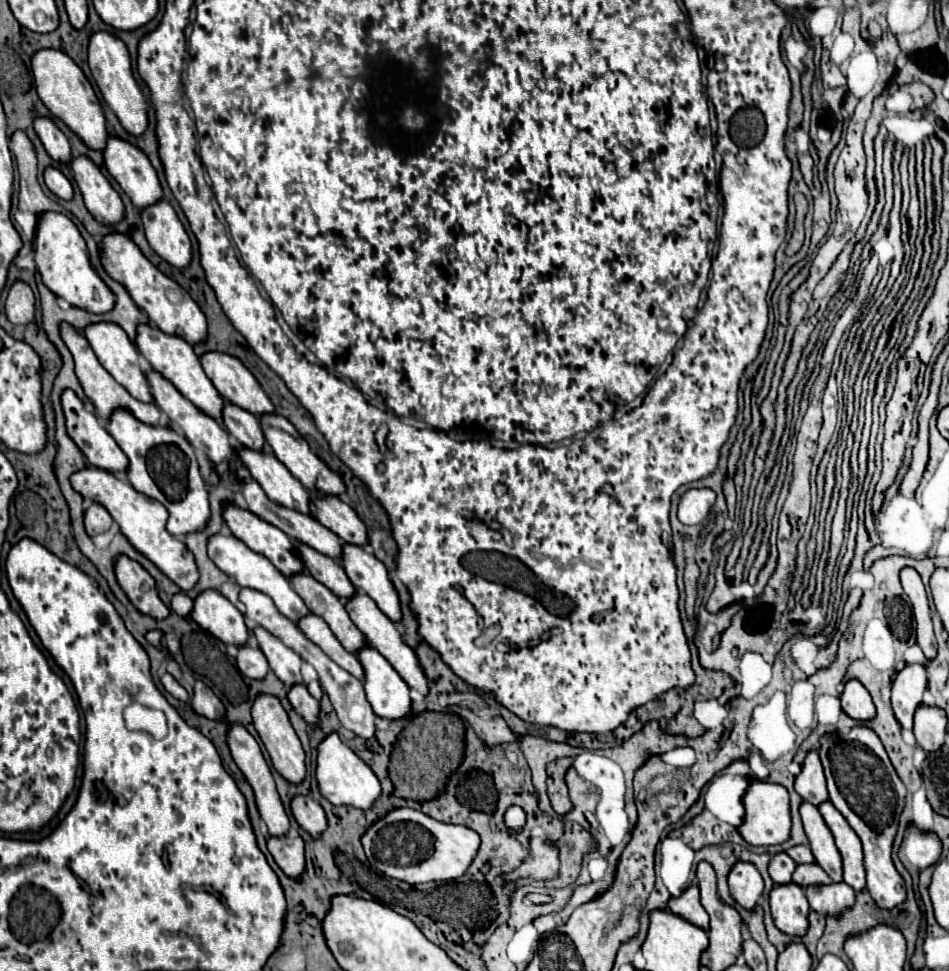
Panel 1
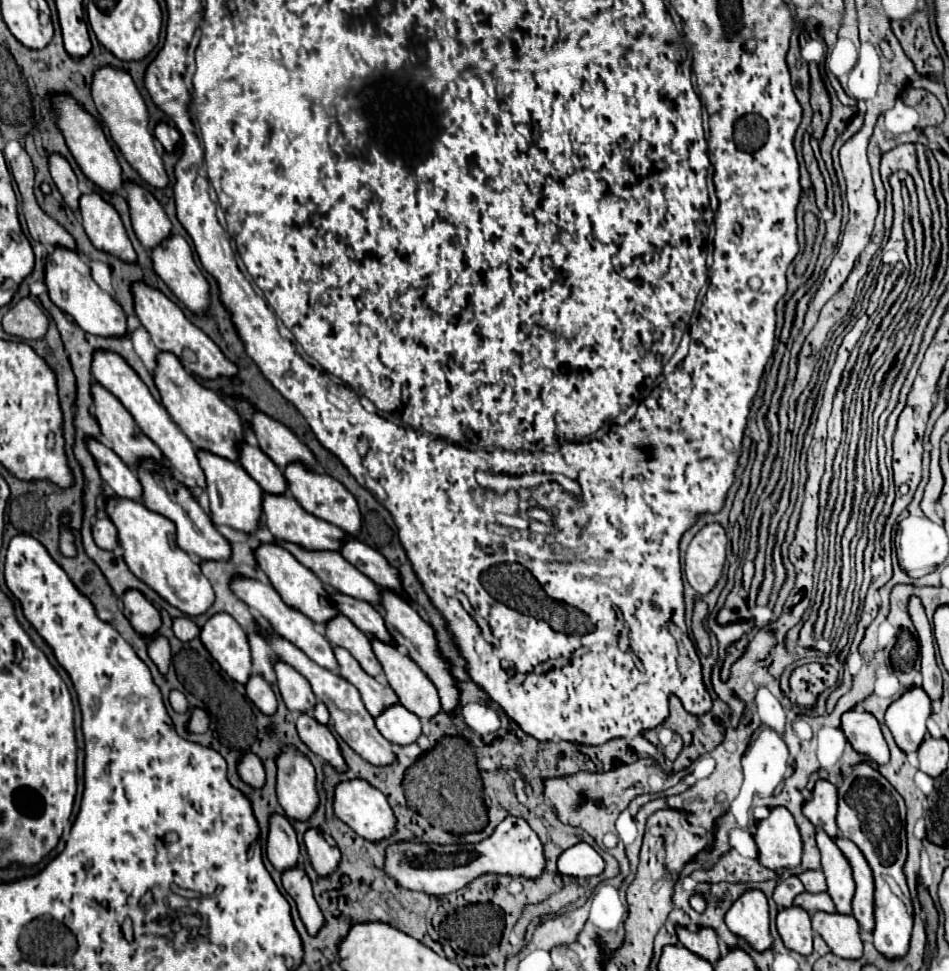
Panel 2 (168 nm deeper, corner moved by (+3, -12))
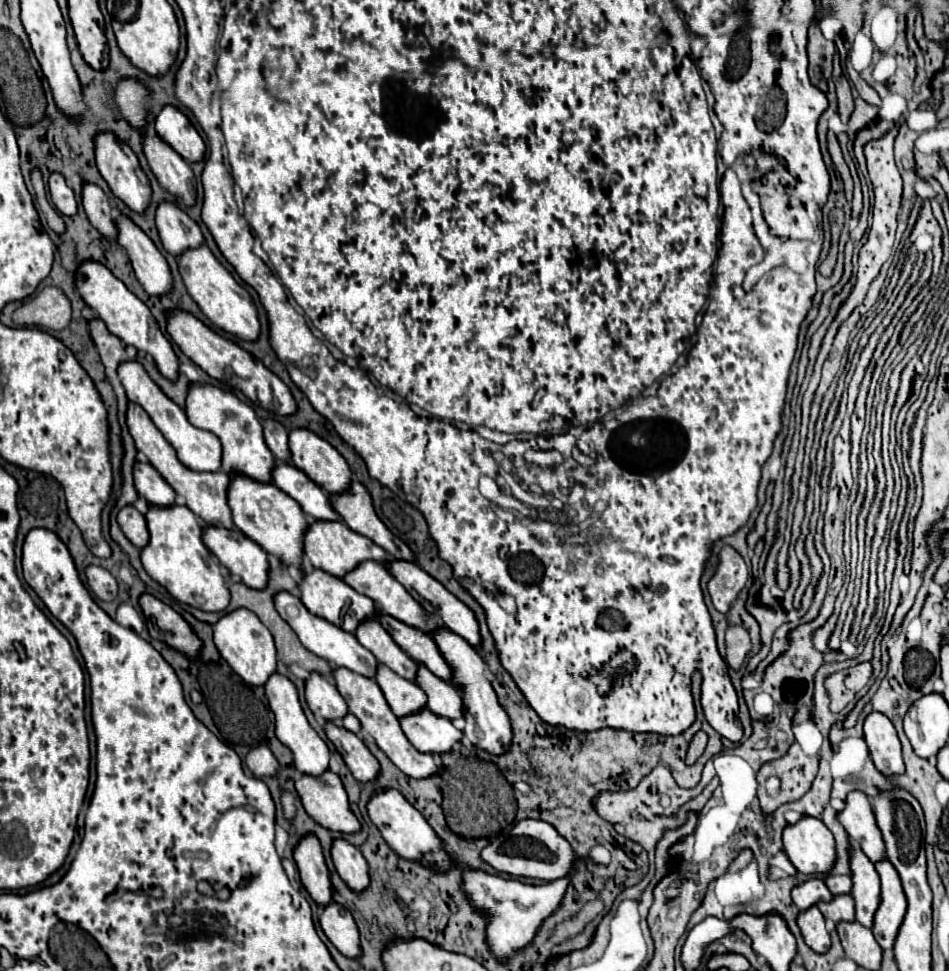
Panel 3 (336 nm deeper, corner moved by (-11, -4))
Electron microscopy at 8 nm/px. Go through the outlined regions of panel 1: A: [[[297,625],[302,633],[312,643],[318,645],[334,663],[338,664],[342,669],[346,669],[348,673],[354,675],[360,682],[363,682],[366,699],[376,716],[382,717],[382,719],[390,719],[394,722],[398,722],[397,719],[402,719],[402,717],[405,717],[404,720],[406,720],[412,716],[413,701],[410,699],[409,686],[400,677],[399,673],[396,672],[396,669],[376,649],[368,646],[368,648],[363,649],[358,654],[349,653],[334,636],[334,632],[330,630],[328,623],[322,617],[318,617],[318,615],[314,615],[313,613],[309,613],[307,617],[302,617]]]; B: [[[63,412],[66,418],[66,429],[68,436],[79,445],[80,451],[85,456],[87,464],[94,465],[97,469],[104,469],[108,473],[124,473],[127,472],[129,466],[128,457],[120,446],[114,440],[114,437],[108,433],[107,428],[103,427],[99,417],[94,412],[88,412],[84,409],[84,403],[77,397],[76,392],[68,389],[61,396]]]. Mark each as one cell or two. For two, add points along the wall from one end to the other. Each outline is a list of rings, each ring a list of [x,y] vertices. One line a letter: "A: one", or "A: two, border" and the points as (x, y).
A: two, border (357, 654), (357, 659), (363, 667), (363, 682)
B: one

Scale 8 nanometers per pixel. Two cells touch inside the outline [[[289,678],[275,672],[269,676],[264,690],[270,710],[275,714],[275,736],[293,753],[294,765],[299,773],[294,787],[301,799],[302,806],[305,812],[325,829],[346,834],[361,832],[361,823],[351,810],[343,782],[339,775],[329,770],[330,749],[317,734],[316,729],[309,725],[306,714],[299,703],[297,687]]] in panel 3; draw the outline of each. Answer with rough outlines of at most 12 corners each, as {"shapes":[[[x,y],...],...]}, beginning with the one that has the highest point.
{"shapes":[[[290,677],[265,687],[275,736],[299,775],[329,770],[327,743],[309,725]],[[299,775],[305,812],[325,829],[361,832],[339,775]]]}

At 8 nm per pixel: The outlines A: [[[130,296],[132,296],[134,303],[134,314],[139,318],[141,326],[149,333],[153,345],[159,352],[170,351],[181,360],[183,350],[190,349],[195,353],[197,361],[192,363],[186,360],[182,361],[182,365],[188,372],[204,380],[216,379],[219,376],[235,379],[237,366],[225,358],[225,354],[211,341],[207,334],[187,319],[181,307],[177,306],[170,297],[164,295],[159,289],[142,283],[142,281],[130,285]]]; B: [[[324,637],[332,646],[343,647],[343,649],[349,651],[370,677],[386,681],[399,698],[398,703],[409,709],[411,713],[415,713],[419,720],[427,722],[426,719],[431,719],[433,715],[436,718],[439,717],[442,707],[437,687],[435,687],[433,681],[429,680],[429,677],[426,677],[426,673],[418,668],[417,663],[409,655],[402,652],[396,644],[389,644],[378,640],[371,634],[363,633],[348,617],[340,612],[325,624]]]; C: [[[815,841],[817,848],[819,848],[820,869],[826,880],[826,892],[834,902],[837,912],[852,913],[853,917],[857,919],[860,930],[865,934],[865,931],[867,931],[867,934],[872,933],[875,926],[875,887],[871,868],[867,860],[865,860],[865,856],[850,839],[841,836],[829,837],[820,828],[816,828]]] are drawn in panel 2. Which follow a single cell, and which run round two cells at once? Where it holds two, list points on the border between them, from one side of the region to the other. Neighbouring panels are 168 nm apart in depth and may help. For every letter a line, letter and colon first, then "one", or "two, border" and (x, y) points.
A: one
B: two, border (368, 634), (372, 653), (382, 669), (383, 678)
C: two, border (832, 837), (831, 840), (845, 857), (852, 872), (854, 883), (851, 897), (852, 912)

